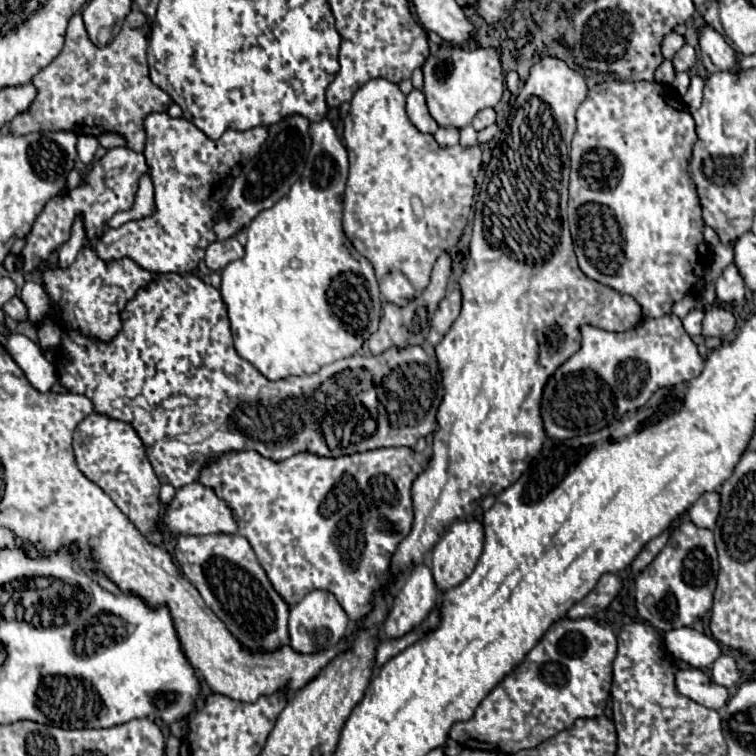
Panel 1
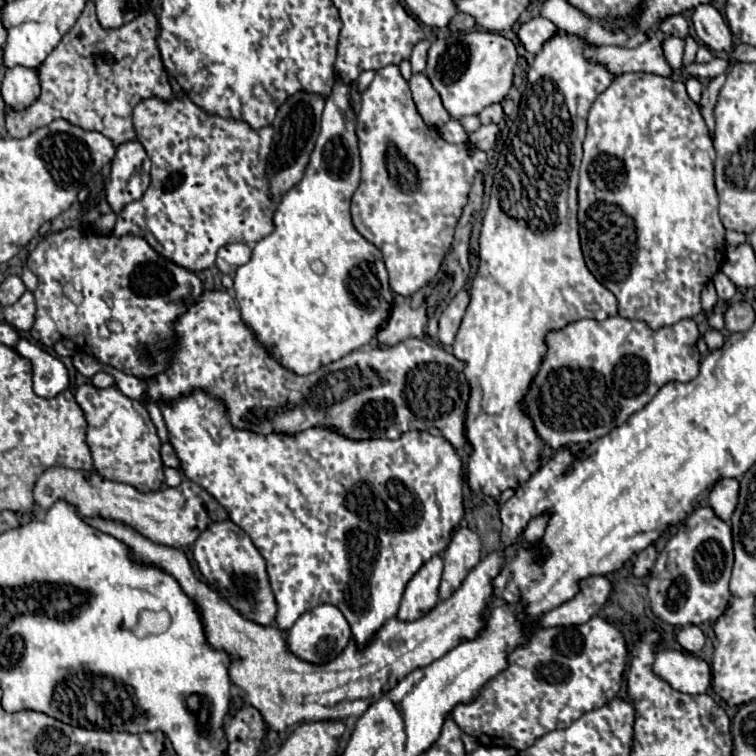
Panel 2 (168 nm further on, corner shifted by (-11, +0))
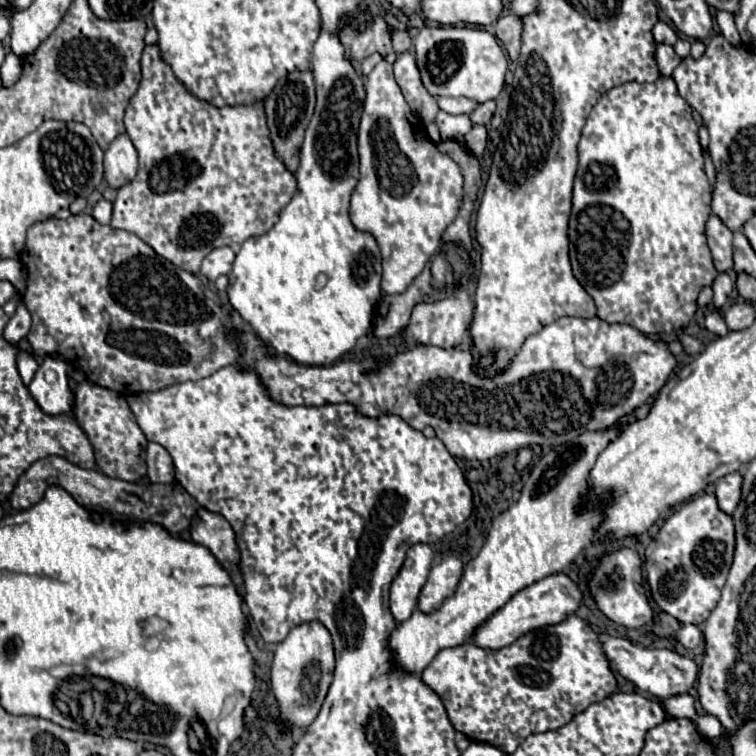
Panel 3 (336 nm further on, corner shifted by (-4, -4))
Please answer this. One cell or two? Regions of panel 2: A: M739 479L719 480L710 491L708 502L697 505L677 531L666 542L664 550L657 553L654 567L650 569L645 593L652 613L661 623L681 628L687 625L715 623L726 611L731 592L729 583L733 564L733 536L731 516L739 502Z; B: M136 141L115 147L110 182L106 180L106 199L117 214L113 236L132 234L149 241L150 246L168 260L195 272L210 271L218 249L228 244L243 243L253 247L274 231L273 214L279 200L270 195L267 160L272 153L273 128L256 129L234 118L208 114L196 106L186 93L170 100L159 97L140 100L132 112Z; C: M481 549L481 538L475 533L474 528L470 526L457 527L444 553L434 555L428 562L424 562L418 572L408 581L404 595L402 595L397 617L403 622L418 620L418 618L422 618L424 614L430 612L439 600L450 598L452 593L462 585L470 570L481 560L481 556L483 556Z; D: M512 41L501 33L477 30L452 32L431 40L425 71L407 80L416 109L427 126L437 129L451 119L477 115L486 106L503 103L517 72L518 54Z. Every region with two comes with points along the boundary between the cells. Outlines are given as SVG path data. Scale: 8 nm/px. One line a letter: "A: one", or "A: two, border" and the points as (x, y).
A: two, border (707, 503), (718, 516), (729, 522)
B: two, border (136, 141), (143, 147), (150, 160), (149, 184), (140, 197), (130, 201), (117, 215)
C: two, border (442, 555), (442, 570), (437, 587), (437, 597), (439, 599)
D: two, border (425, 71), (425, 75), (451, 118)

